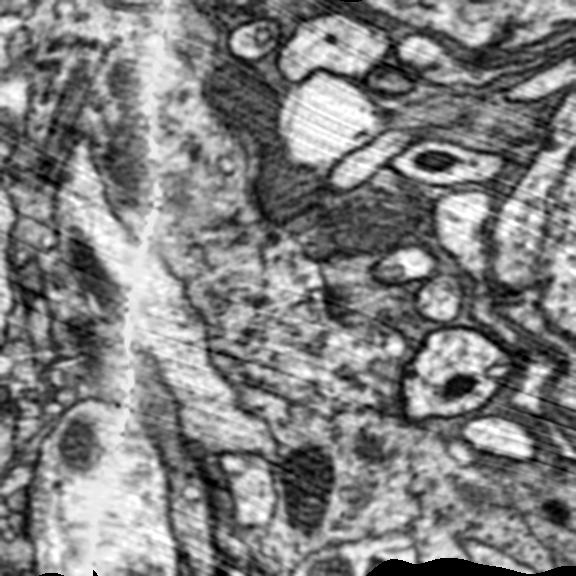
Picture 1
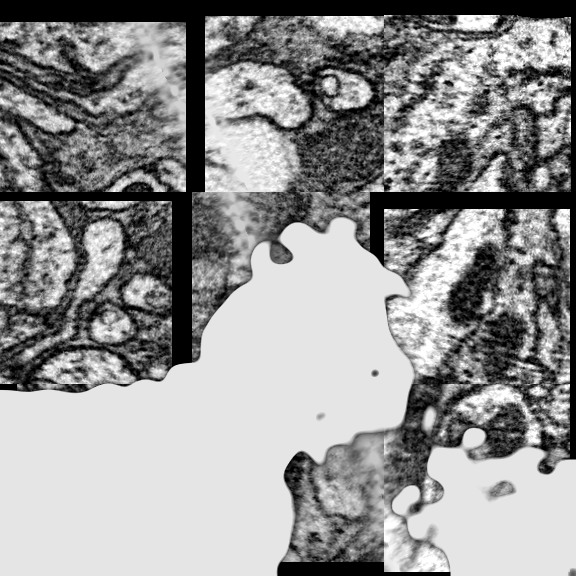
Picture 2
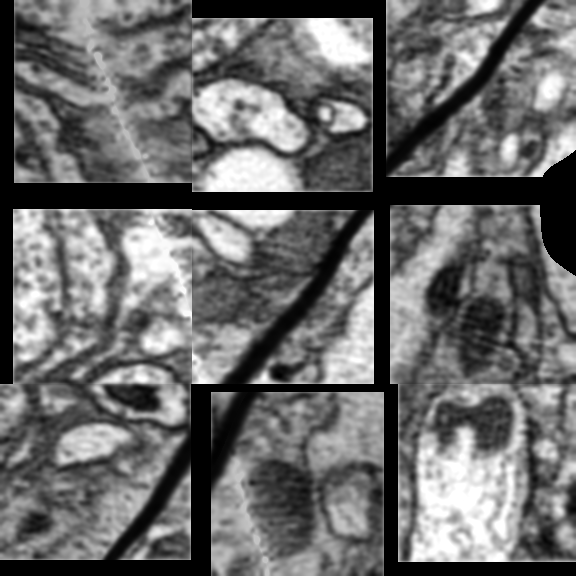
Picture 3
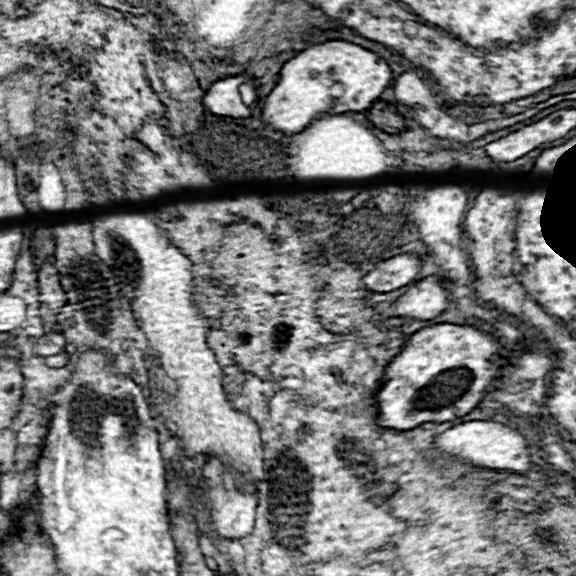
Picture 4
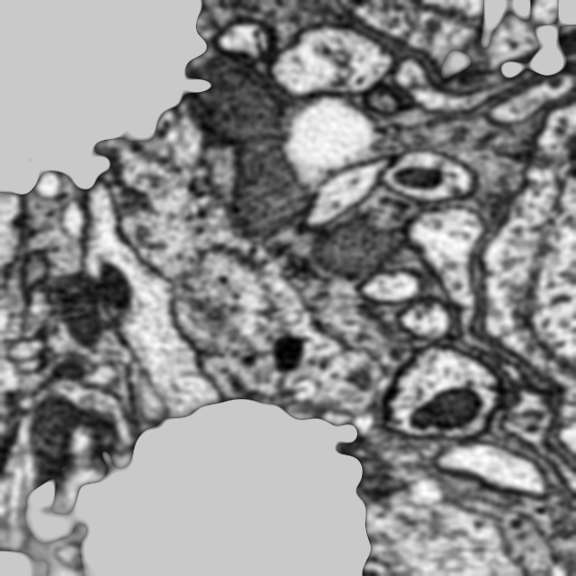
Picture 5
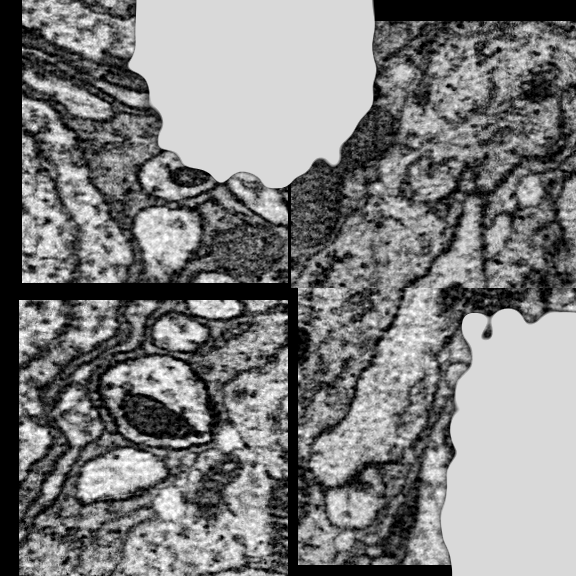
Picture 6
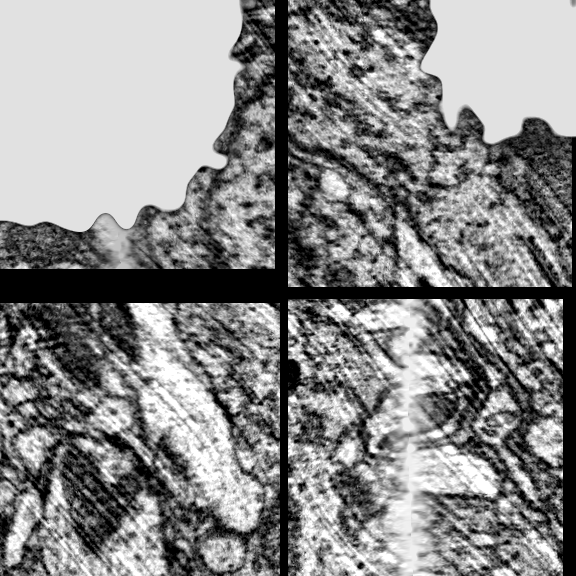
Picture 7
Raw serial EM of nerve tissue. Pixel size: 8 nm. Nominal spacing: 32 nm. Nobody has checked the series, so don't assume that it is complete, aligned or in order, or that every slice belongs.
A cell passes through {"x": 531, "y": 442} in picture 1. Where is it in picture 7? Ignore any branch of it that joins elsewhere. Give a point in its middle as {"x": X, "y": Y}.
{"x": 445, "y": 470}

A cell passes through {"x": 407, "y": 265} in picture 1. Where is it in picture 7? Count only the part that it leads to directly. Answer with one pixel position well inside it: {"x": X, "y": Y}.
{"x": 374, "y": 318}

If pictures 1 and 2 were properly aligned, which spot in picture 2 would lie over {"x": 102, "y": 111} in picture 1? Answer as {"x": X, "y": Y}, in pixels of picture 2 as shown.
{"x": 489, "y": 128}

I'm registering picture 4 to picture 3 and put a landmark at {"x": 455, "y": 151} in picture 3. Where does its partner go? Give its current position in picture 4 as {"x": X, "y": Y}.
{"x": 106, "y": 191}

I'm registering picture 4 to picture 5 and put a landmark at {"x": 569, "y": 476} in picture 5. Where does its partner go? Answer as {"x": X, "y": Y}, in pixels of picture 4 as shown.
{"x": 550, "y": 451}

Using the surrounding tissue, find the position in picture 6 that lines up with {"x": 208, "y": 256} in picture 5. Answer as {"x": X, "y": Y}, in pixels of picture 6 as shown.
{"x": 357, "y": 262}

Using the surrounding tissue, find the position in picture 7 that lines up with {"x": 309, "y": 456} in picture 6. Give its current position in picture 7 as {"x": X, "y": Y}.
{"x": 263, "y": 497}

